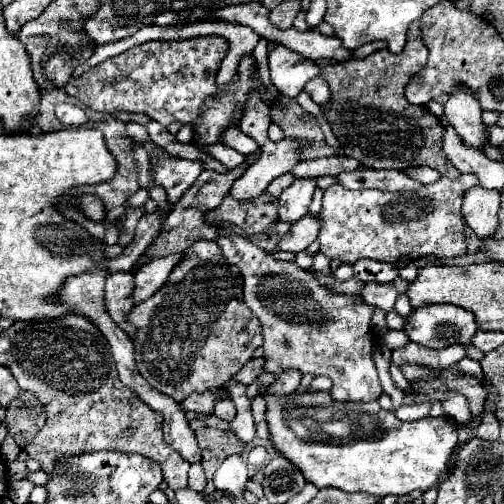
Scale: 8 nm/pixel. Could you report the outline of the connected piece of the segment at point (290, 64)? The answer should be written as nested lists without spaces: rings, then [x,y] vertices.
[[[277,45],[269,47],[269,69],[273,85],[287,97],[297,97],[305,83],[319,75],[321,67],[303,55]]]

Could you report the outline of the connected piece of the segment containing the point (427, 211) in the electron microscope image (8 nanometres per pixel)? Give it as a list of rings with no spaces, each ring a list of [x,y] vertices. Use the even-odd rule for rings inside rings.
[[[459,175],[457,179],[441,177],[433,185],[425,185],[415,193],[381,193],[379,189],[345,189],[343,185],[331,185],[323,195],[319,245],[321,253],[341,263],[355,263],[369,257],[377,261],[397,263],[411,261],[419,255],[455,257],[467,253],[463,239],[463,215],[461,195],[465,187],[477,185],[475,175]]]

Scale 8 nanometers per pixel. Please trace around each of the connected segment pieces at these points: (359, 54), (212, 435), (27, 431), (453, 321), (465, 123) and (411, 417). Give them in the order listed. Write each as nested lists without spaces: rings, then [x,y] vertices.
[[[373,41],[370,43],[366,43],[365,45],[362,45],[361,47],[357,48],[356,50],[353,50],[353,57],[357,59],[364,59],[365,57],[369,56],[370,54],[381,50],[381,49],[387,49],[387,43],[385,41]]]
[[[205,427],[197,433],[197,439],[201,447],[201,465],[205,469],[207,479],[213,477],[213,473],[229,455],[243,453],[245,449],[245,443],[233,431]]]
[[[21,391],[15,403],[7,407],[5,423],[9,427],[9,435],[23,449],[43,427],[45,411],[33,393]]]
[[[455,305],[417,307],[405,325],[409,339],[429,349],[445,349],[457,343],[467,345],[475,337],[475,331],[477,323],[471,311]]]
[[[459,85],[445,103],[445,119],[457,129],[459,137],[471,147],[483,147],[487,141],[487,127],[481,121],[481,107],[475,95]]]
[[[409,403],[409,405],[401,405],[395,415],[401,421],[414,421],[427,417],[429,415],[431,405],[429,403]]]

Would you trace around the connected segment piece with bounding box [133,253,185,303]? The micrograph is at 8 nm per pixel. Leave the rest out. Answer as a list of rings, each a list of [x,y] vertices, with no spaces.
[[[185,253],[167,255],[167,257],[159,257],[159,259],[153,259],[147,265],[143,265],[135,275],[133,301],[141,303],[141,301],[149,299],[155,291],[159,291],[159,287],[163,287],[163,283],[167,281],[167,275],[171,275],[171,271],[175,269],[175,263],[179,263],[179,259],[183,259],[183,255]]]

